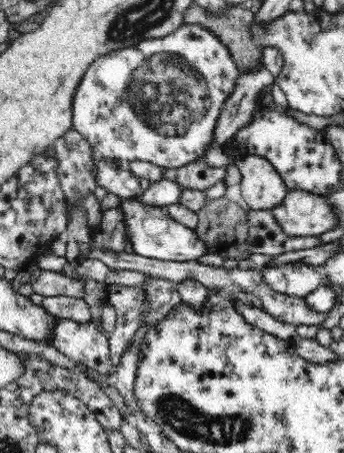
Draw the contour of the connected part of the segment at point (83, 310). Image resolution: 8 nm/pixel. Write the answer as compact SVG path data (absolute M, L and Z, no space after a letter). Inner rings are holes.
M48 296L43 297L40 304L47 313L55 316L57 319L69 319L74 322L91 322L91 312L89 306L82 298L73 298L70 296Z

